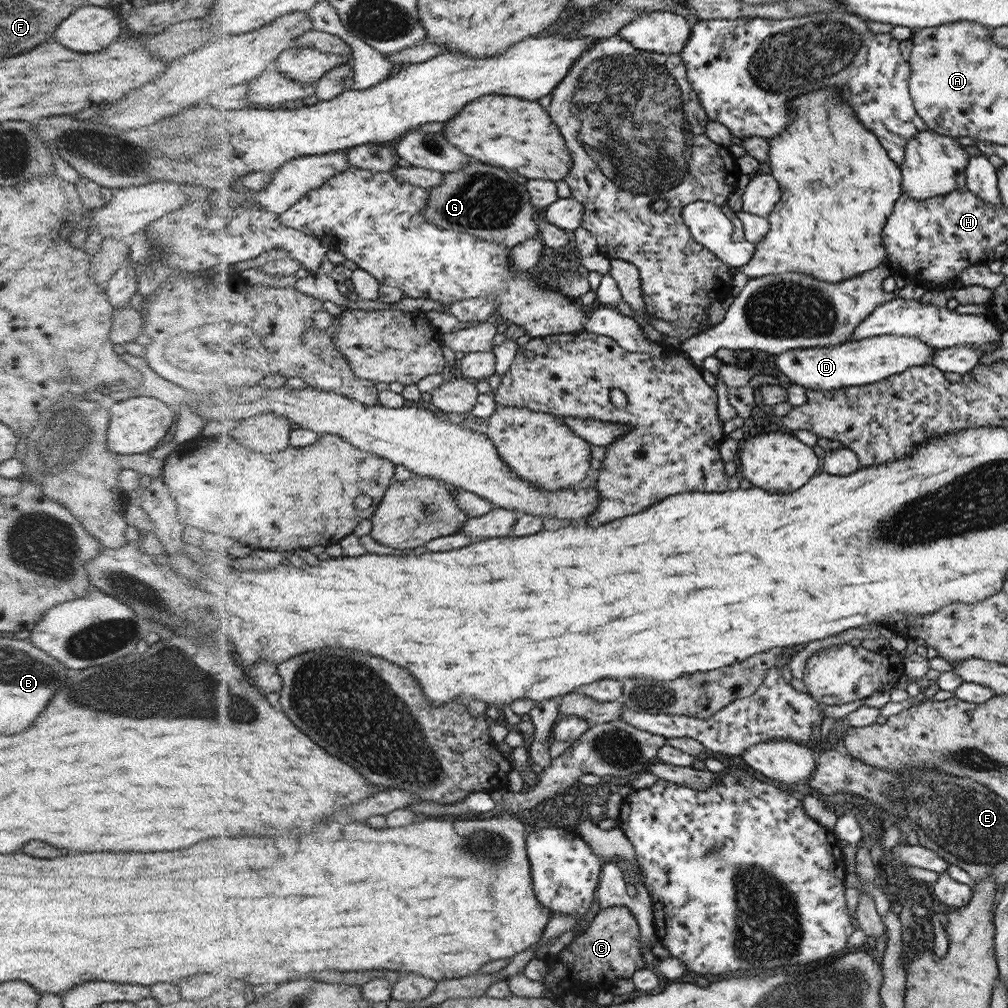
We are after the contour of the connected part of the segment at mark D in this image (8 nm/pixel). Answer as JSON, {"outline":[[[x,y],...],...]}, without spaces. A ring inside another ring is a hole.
{"outline":[[[882,335],[864,340],[848,340],[830,347],[796,348],[775,357],[777,368],[805,389],[830,390],[862,386],[900,375],[912,367],[930,366],[935,348],[913,336]]]}

